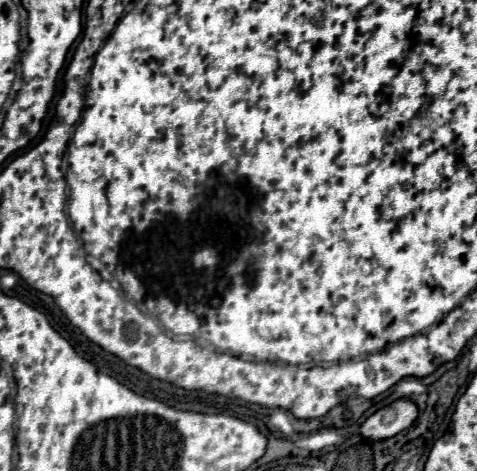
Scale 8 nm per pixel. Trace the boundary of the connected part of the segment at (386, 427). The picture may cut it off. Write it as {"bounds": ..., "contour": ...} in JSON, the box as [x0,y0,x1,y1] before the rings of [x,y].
{"bounds":[362,399,418,439],"contour":[[[396,399],[394,403],[378,409],[362,425],[362,435],[368,439],[388,439],[408,429],[418,417],[418,407],[410,399]]]}

